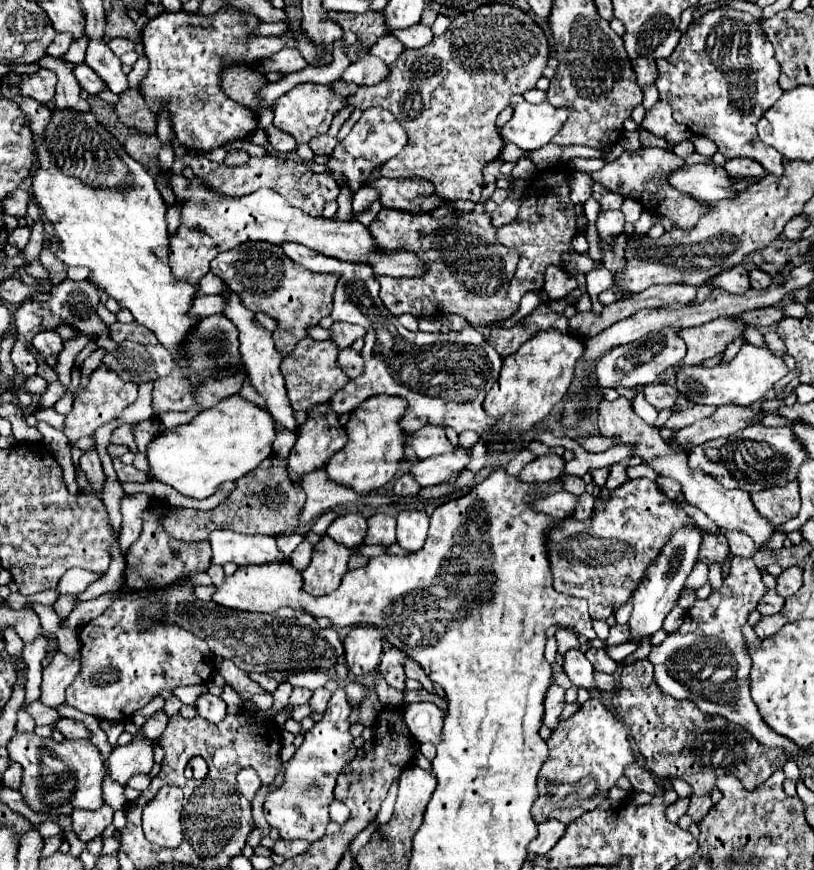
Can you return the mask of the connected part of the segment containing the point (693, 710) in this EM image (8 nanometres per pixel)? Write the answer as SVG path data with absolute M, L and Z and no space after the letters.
M648 659L634 661L622 669L622 677L620 677L618 689L614 691L612 703L614 703L616 715L630 727L630 733L640 753L644 755L646 767L652 771L652 775L658 777L658 771L668 771L668 775L682 775L682 779L692 787L688 815L692 817L694 823L700 823L700 819L710 811L710 791L714 789L718 775L732 773L738 779L748 779L748 791L752 791L758 785L762 785L774 771L782 769L782 765L788 759L782 749L766 749L758 745L756 739L740 725L728 723L718 715L716 717L704 715L692 701L678 701L666 695L664 691L660 691L660 687L654 681L652 663Z

